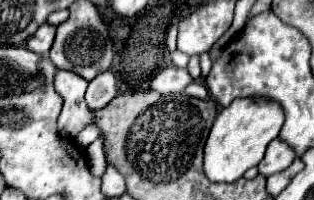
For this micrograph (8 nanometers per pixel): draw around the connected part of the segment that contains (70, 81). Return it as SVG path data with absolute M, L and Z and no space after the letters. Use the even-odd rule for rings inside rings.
M59 70L55 72L55 90L63 98L63 110L57 120L57 128L61 136L73 136L79 134L87 124L93 122L93 116L89 108L85 106L85 88L87 80L71 70Z

